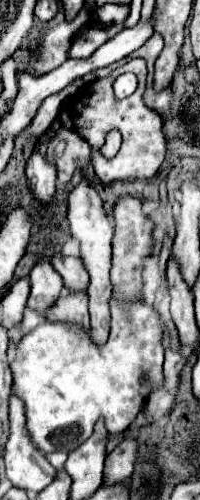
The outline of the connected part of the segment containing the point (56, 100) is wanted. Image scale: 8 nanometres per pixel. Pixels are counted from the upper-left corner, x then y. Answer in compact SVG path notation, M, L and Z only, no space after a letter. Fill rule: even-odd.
M79 78L73 81L71 85L68 85L65 91L47 97L47 99L41 103L41 107L39 107L37 115L33 117L33 121L29 123L29 127L25 127L19 135L29 135L29 137L37 137L37 139L43 137L43 135L53 127L53 123L57 121L61 103L63 103L67 97L71 97L71 95L76 93L83 85L83 79Z

